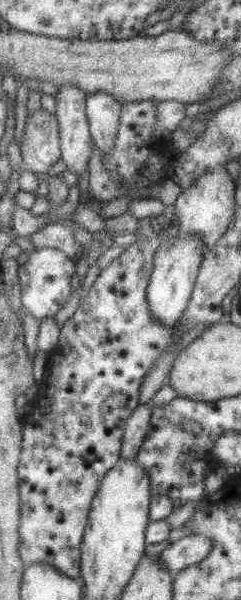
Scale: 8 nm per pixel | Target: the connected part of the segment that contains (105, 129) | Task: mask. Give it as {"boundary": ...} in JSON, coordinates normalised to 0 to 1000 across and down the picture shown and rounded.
{"boundary":[[[369,155],[353,162],[353,200],[369,227],[419,260],[469,242],[494,203],[502,170],[444,155]]]}

